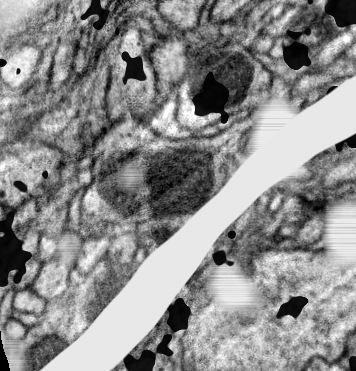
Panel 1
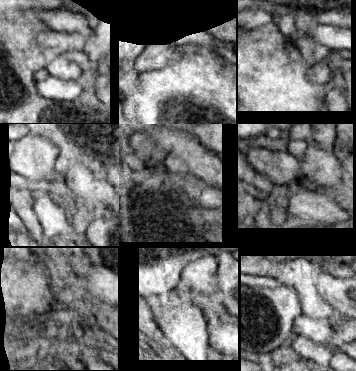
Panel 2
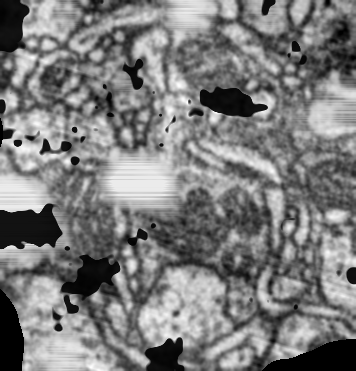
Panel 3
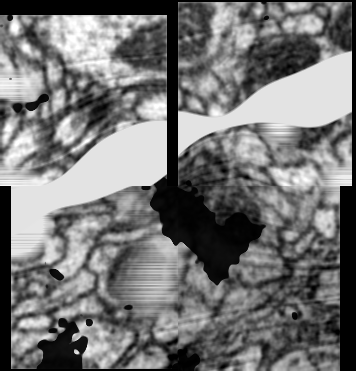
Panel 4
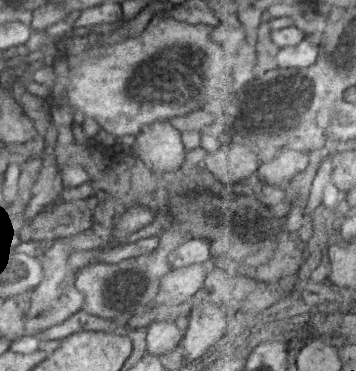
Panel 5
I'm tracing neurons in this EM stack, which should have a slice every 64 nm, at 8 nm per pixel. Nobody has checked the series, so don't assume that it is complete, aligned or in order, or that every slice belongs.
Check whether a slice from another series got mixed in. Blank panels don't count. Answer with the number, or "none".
3

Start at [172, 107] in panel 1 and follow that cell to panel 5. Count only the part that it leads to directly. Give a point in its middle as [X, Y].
[196, 250]

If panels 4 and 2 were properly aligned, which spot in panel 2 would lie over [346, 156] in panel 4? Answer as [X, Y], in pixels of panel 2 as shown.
[46, 159]

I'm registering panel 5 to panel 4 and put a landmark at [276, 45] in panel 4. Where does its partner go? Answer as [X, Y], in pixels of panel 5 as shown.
[271, 80]

